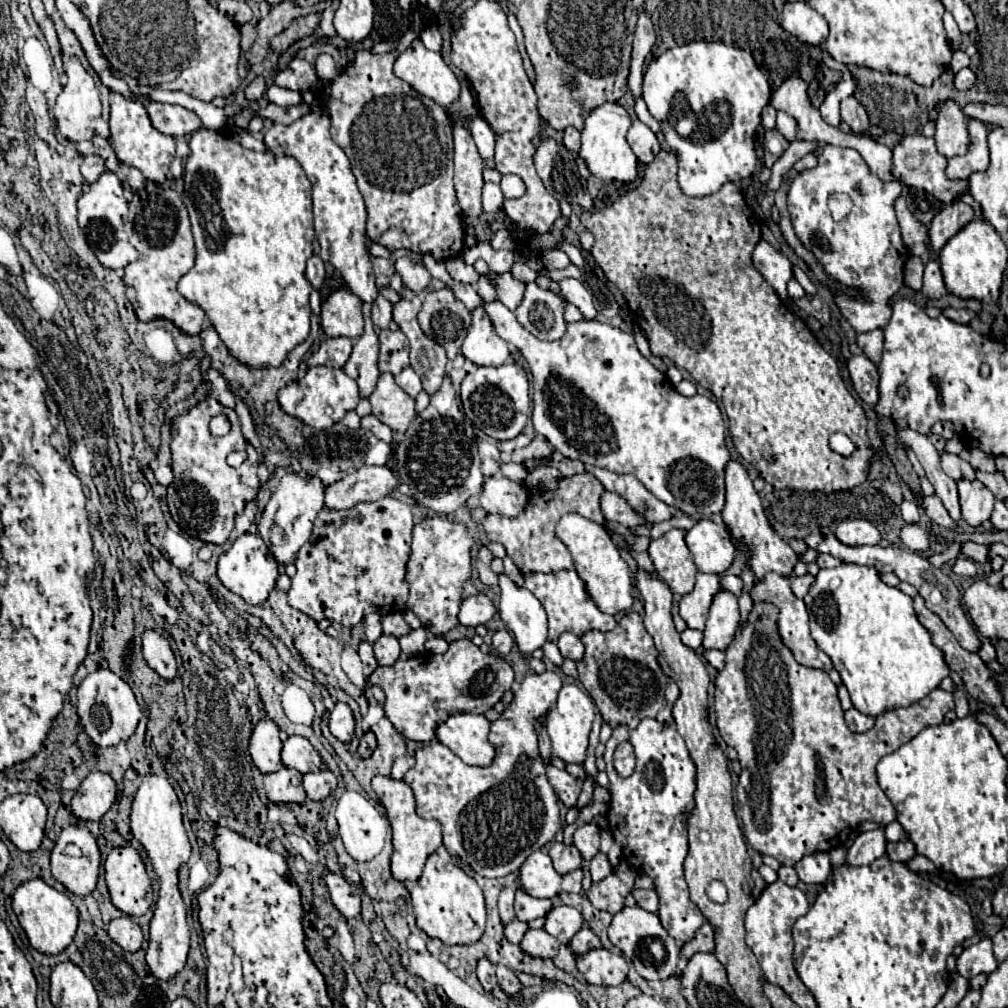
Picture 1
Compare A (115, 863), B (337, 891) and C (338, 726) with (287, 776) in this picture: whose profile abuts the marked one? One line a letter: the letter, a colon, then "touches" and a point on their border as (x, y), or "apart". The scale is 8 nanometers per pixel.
A: apart
B: apart
C: apart

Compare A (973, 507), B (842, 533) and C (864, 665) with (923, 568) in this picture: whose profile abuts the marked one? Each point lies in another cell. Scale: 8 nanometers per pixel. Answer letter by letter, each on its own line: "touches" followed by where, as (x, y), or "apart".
A: apart
B: touches (849, 545)
C: touches (863, 565)

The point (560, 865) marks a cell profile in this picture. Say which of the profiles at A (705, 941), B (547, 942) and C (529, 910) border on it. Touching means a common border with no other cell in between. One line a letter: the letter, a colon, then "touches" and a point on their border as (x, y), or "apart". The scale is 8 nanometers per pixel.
A: apart
B: apart
C: apart

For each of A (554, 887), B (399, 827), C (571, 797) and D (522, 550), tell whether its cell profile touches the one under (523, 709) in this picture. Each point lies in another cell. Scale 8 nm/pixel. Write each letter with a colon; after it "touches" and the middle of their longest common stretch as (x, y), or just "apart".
A: touches (530, 854)
B: touches (422, 816)
C: touches (549, 782)
D: apart

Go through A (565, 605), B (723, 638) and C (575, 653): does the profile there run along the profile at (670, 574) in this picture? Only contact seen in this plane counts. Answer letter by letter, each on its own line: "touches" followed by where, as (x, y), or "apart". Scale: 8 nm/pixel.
A: apart
B: apart
C: apart

